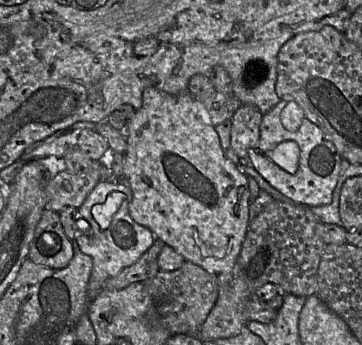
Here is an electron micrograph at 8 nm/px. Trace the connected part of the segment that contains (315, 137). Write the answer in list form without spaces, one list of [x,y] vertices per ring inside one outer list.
[[[281,100],[269,112],[263,115],[260,126],[260,138],[257,146],[249,149],[249,163],[276,190],[294,203],[316,207],[328,205],[332,201],[342,157],[335,146],[327,139],[322,130],[304,117],[297,131],[288,131],[281,123],[281,112],[289,101]]]

